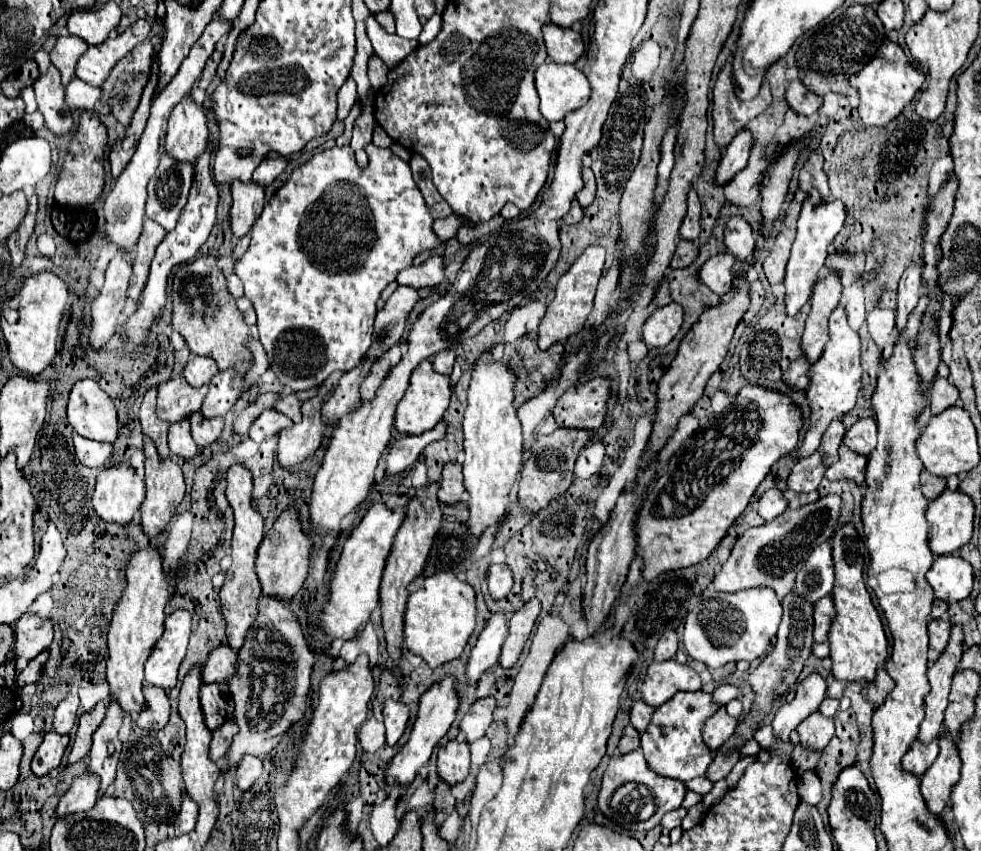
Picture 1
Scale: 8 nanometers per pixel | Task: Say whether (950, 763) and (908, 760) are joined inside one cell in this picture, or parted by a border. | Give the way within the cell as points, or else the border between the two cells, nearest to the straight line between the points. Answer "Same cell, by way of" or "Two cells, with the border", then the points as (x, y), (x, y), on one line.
Two cells, with the border (919, 777), (925, 774), (925, 771), (931, 767), (939, 756), (940, 747), (937, 739)

